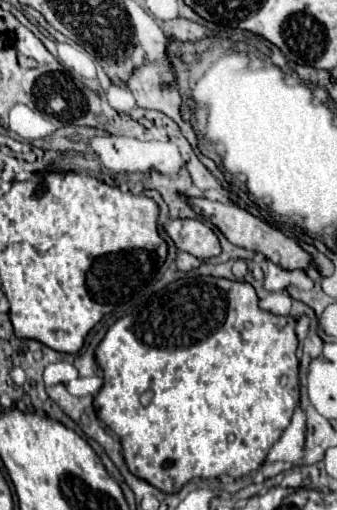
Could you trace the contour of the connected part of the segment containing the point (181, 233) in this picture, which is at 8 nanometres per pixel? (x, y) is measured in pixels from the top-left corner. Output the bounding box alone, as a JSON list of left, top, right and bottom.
[166,218,222,260]

